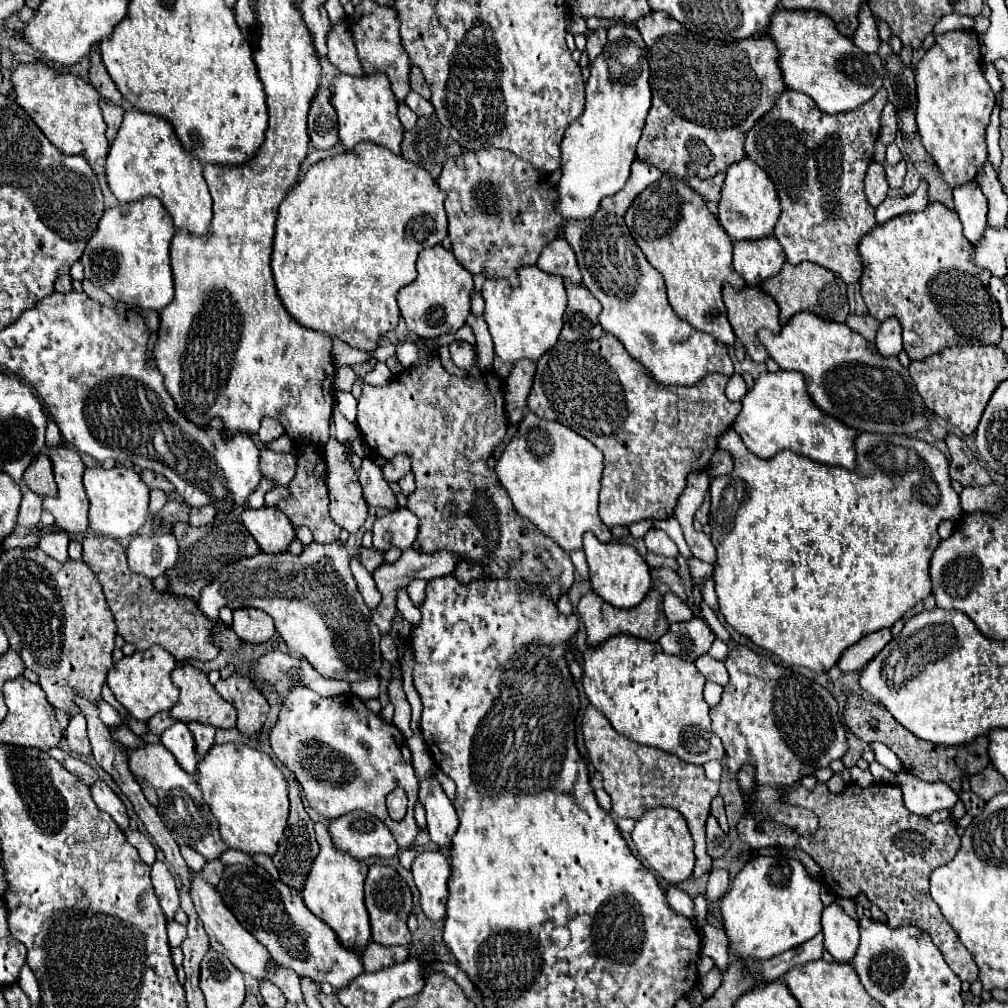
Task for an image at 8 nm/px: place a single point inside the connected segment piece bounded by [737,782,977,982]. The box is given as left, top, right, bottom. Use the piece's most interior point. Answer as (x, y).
(868, 843)

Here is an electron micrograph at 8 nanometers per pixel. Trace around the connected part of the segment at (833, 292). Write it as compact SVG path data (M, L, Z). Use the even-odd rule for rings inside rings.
M785 262L777 276L763 280L761 290L777 302L781 326L785 326L791 320L791 316L795 316L797 312L813 312L815 316L829 322L845 322L845 318L849 316L845 282L837 274L813 262L801 262L797 266L791 266L789 262Z

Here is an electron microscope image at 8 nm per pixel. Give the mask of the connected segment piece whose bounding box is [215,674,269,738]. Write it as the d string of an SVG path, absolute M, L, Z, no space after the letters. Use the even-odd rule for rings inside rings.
M233 674L227 680L219 680L215 690L223 700L237 708L237 730L247 738L255 738L261 732L269 712L269 704L259 688L247 676Z

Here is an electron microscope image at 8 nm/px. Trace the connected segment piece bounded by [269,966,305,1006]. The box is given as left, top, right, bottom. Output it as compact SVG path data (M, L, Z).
M277 966L277 972L269 978L275 986L281 988L281 992L285 994L287 1002L297 1006L301 1002L305 1002L305 996L301 992L301 984L299 984L299 976L295 976L295 972L291 972L289 968Z

